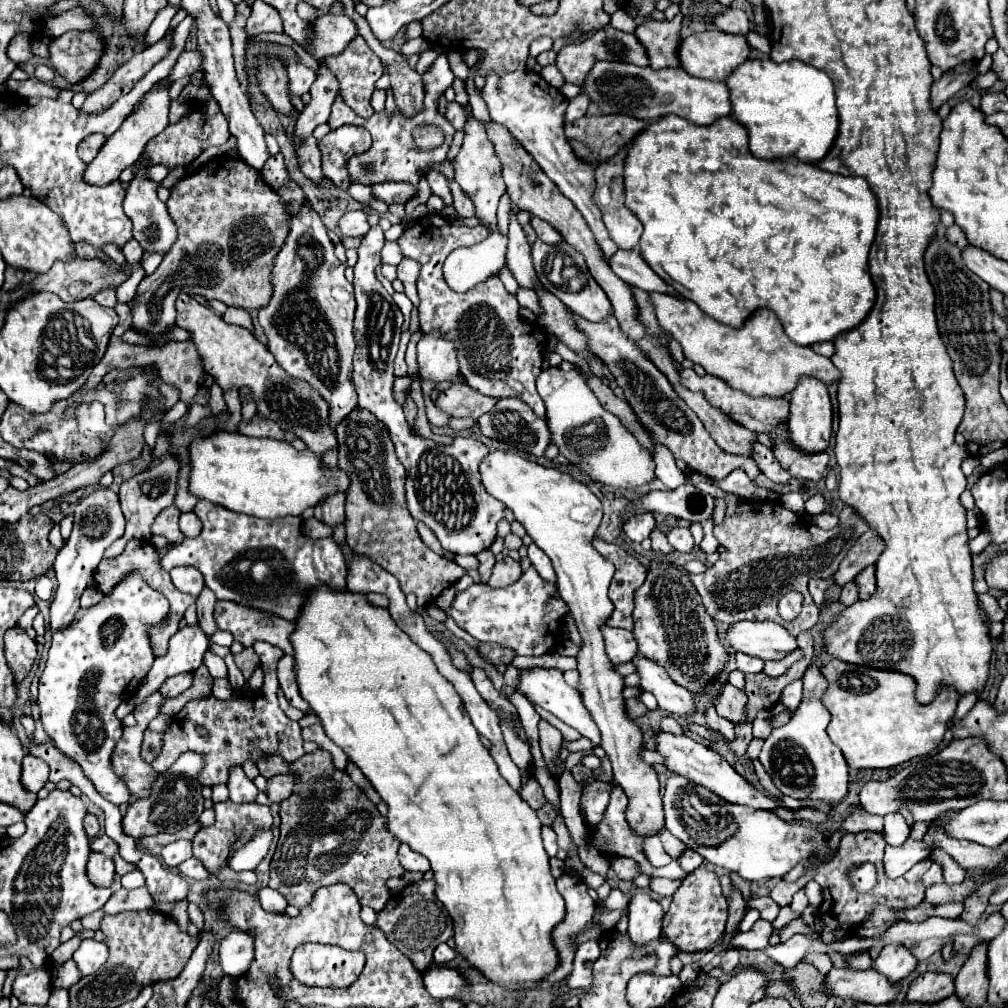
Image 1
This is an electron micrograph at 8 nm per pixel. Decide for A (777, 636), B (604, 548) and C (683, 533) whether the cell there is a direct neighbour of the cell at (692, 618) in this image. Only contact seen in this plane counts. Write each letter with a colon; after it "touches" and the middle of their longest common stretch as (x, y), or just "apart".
A: touches (724, 642)
B: touches (633, 598)
C: apart

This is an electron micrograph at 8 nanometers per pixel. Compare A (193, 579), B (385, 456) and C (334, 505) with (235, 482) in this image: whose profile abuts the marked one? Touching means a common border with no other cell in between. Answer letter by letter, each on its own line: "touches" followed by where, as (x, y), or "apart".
A: apart
B: touches (348, 478)
C: touches (326, 496)

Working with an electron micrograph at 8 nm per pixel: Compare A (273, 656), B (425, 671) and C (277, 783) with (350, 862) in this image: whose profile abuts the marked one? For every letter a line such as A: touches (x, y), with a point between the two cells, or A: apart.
A: touches (279, 755)
B: touches (391, 832)
C: touches (288, 774)

